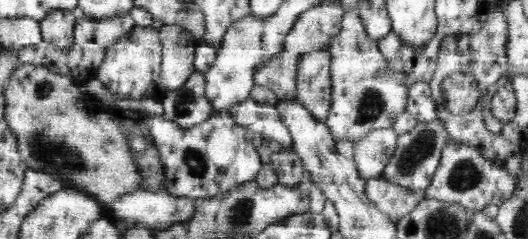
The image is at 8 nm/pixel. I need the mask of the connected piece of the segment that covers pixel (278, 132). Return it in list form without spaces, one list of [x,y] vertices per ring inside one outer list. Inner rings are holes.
[[[248,97],[240,103],[228,106],[227,114],[236,125],[246,129],[251,135],[260,135],[282,144],[287,150],[290,149],[292,141],[289,129],[283,124],[275,107]]]

